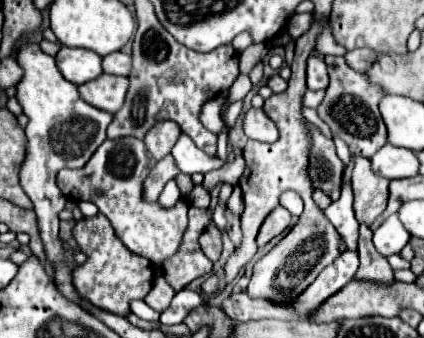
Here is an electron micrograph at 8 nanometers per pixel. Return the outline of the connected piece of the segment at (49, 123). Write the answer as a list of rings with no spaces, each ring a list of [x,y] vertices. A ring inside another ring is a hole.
[[[36,42],[22,44],[22,48],[16,52],[16,60],[18,66],[24,68],[22,80],[16,84],[16,100],[22,106],[22,112],[28,116],[28,126],[24,128],[26,156],[20,168],[20,184],[34,204],[44,256],[54,268],[54,280],[60,294],[82,306],[82,298],[72,284],[72,272],[58,238],[58,214],[64,210],[66,198],[56,186],[56,175],[62,168],[82,168],[90,160],[90,156],[106,140],[106,128],[112,122],[112,114],[98,110],[76,96],[76,86],[60,74],[54,58],[44,54]]]

